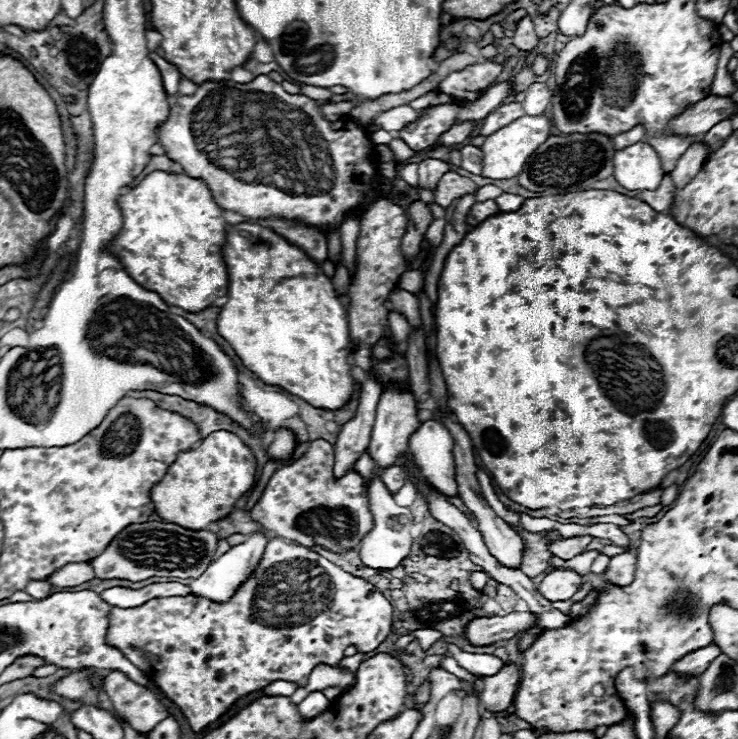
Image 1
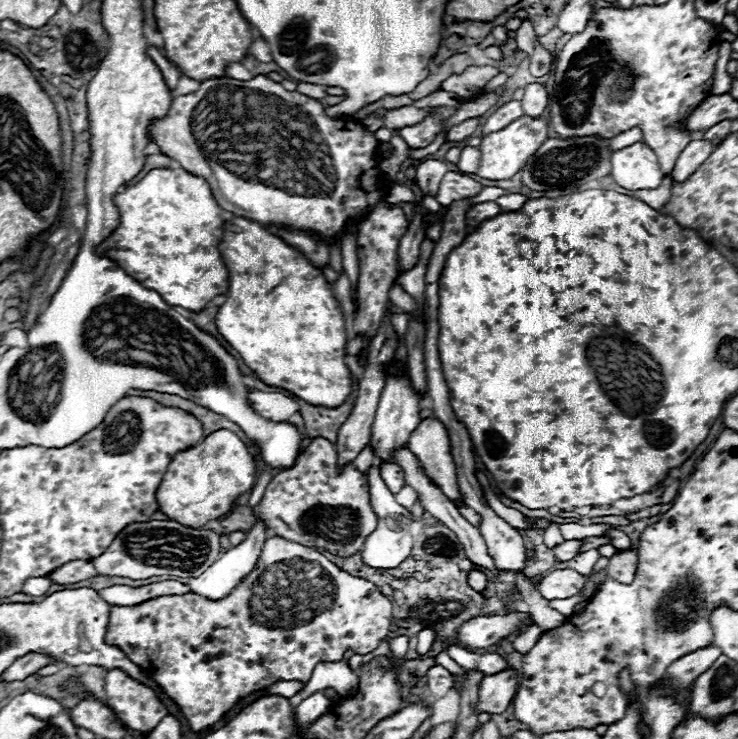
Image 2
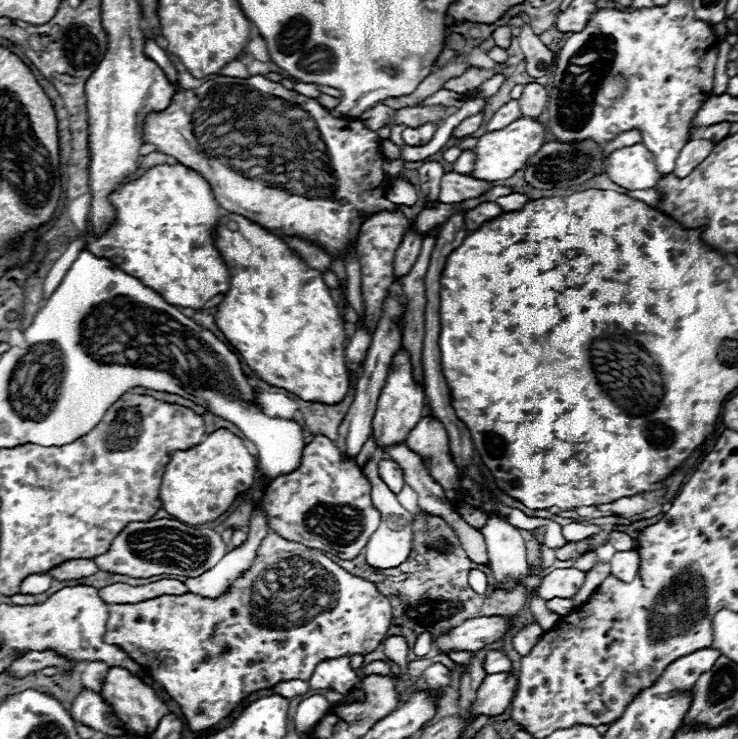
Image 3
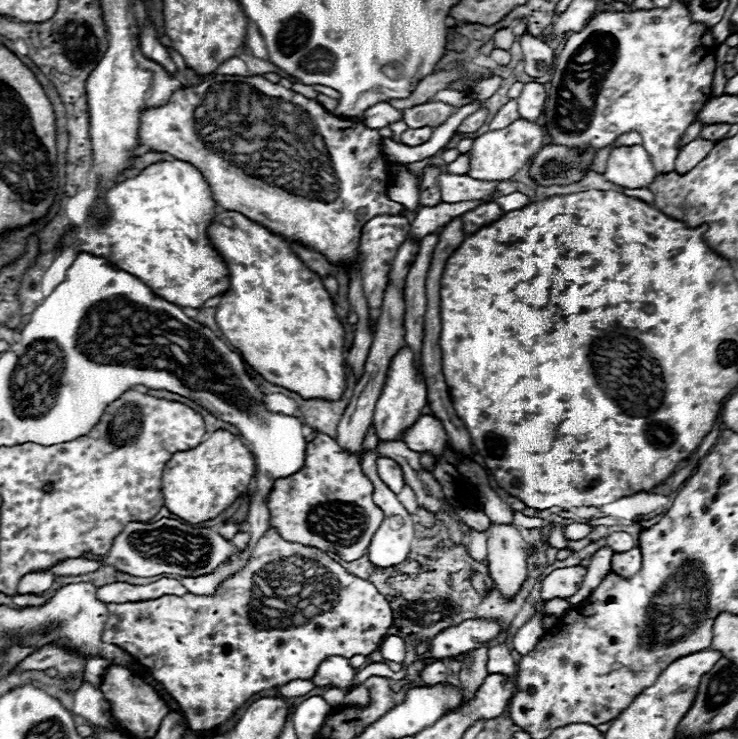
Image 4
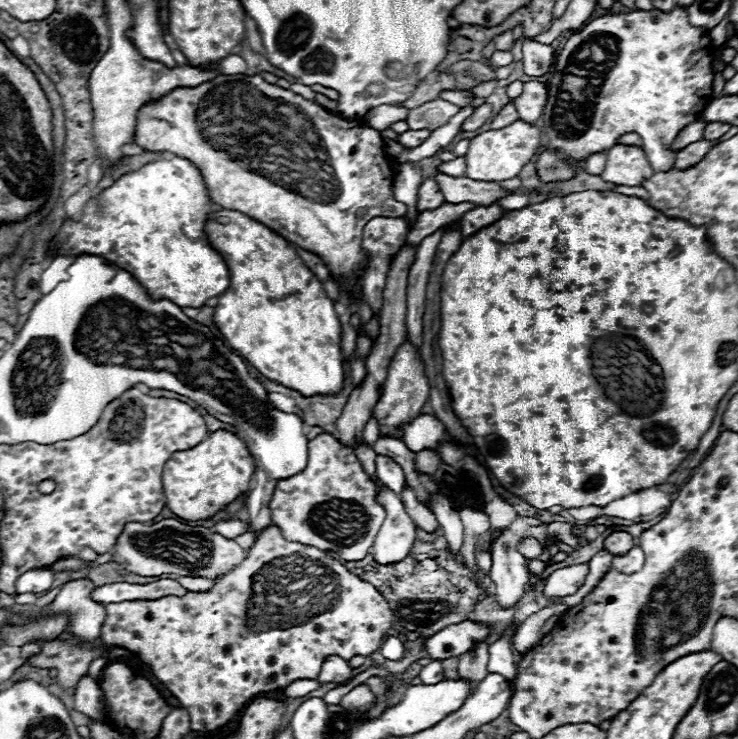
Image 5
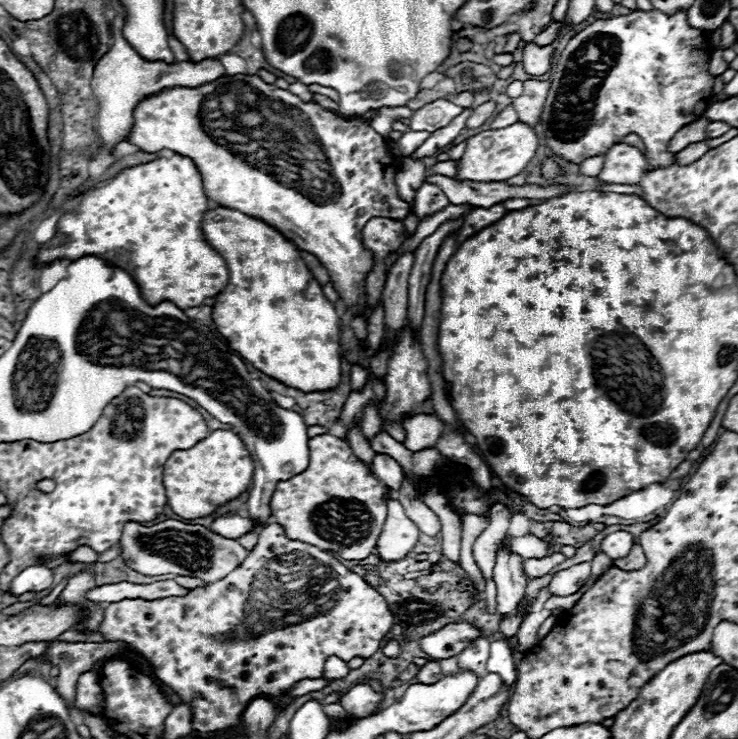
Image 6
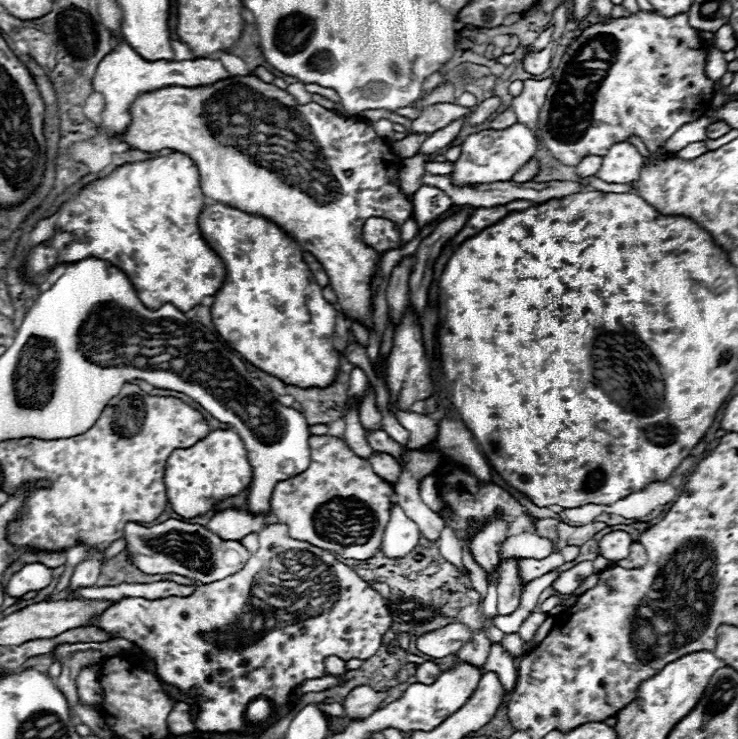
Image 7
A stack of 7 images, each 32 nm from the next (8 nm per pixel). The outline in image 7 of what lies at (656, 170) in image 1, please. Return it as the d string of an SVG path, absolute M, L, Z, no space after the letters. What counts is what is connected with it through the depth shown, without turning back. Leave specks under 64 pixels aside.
M616 142L606 156L602 156L602 166L596 176L610 184L630 184L640 176L644 160L646 158L632 144Z

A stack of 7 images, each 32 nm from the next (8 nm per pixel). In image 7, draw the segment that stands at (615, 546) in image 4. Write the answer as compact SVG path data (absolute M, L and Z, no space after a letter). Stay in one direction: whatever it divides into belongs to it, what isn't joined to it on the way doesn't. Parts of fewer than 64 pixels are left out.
M618 530L618 532L610 532L600 540L600 554L604 558L608 558L612 564L618 562L620 558L626 558L630 552L630 544L632 544L632 536Z

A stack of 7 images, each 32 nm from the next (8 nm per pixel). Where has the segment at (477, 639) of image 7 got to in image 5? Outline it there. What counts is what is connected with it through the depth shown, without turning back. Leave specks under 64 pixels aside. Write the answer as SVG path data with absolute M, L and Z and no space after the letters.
M478 642L472 650L458 656L458 672L460 676L470 676L474 684L478 684L486 674L486 662L488 662L488 642Z

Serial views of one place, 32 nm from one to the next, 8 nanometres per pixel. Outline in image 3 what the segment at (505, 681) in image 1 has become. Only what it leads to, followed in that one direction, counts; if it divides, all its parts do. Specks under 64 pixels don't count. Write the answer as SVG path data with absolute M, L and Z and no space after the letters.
M488 674L476 692L476 702L470 706L472 716L498 716L502 714L516 692L518 682L510 682L512 674Z

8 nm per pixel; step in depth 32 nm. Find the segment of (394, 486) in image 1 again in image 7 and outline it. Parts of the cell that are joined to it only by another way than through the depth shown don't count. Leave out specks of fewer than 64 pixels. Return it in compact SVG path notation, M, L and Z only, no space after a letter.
M372 452L372 458L368 458L368 460L370 460L372 470L378 476L382 476L384 480L396 484L398 474L400 474L400 466L398 466L396 458L392 458L390 454L376 454L376 452Z

